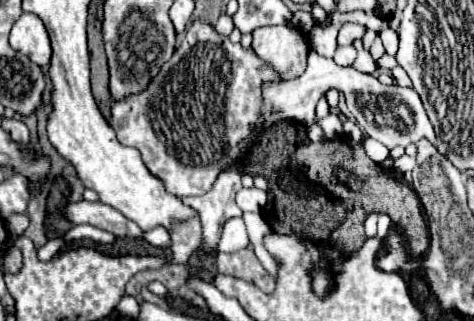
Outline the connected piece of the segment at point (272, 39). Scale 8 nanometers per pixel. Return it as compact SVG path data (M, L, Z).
M266 26L254 30L252 48L254 54L266 60L282 80L298 78L306 70L308 44L288 26Z

